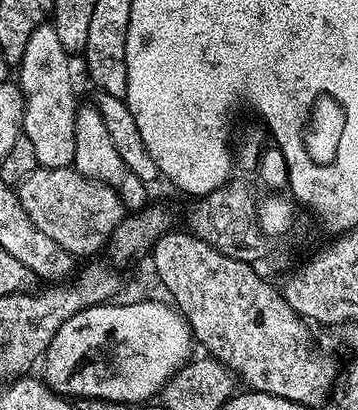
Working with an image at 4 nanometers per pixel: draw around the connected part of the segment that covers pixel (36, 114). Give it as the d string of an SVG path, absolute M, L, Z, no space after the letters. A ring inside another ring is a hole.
M52 22L40 23L23 49L19 64L19 83L25 90L25 126L23 134L31 139L35 157L42 168L68 167L75 157L75 117L79 106L73 100L73 75L69 72L70 52L59 45L59 33Z

